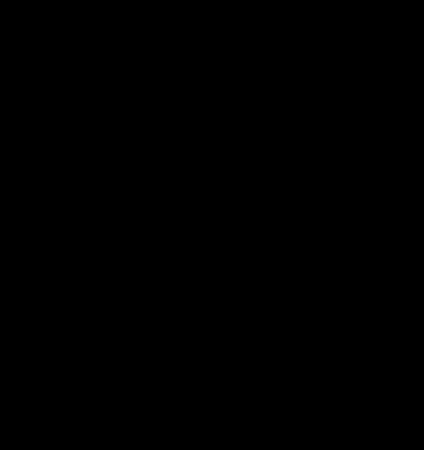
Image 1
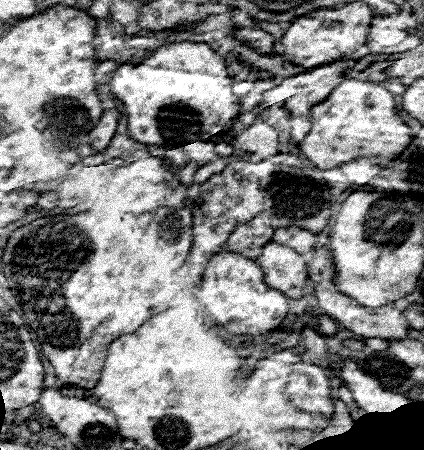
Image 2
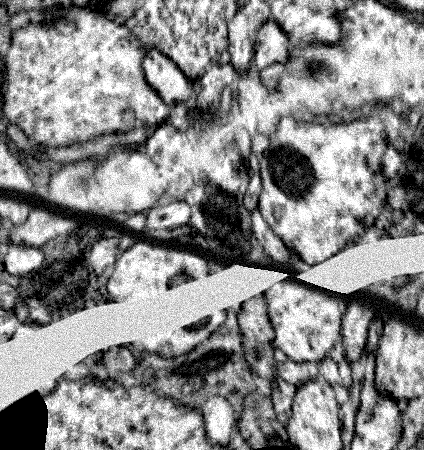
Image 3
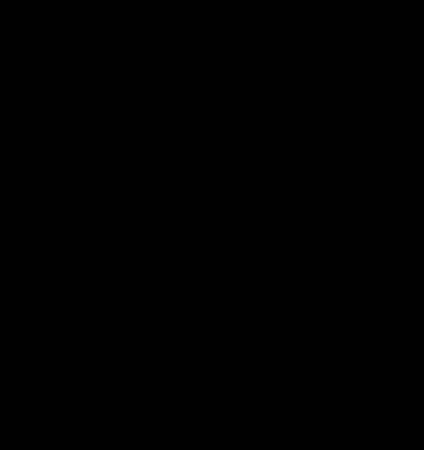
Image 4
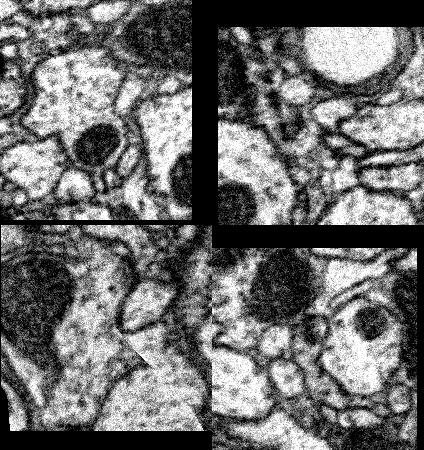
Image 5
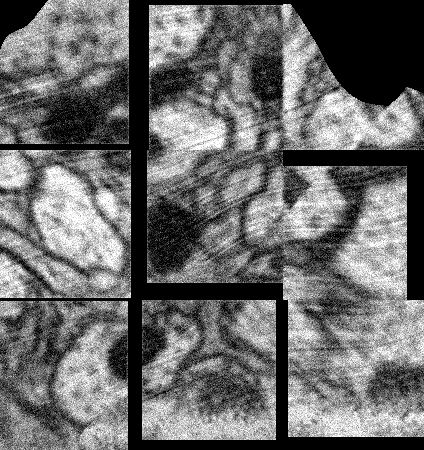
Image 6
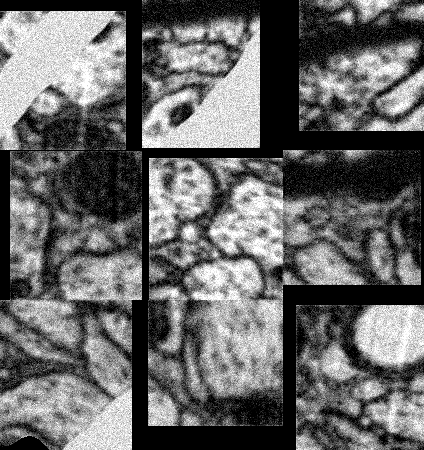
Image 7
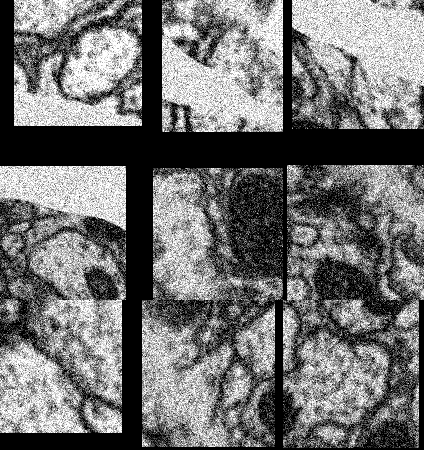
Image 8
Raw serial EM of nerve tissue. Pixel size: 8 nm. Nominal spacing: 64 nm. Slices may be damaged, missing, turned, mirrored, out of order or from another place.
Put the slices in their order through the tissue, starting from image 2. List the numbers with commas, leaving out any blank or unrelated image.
2, 6, 5, 8, 3, 7

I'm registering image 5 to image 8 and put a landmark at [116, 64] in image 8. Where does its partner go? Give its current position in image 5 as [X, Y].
[233, 369]

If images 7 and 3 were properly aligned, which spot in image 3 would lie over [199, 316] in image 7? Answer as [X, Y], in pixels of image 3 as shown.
[63, 29]

